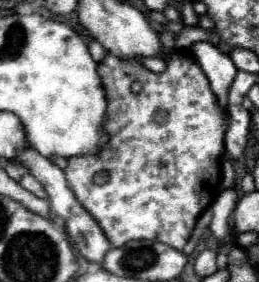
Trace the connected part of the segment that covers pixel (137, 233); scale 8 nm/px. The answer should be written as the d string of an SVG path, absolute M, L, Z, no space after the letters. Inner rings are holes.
M178 50L166 52L166 70L160 74L150 72L140 60L122 60L114 54L106 54L98 64L98 74L108 100L102 130L108 134L108 142L96 156L72 156L64 168L68 186L72 188L76 200L92 214L92 218L104 230L108 242L118 248L130 240L158 240L176 250L182 250L192 230L216 196L220 192L220 158L224 152L224 134L228 130L228 112L222 110L218 98L210 90L208 78L202 72L198 60L192 54L182 54ZM138 80L142 90L134 94L130 90L132 82ZM106 170L110 180L106 184L94 184L94 174Z

